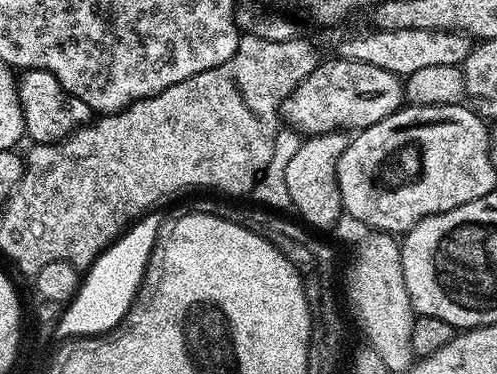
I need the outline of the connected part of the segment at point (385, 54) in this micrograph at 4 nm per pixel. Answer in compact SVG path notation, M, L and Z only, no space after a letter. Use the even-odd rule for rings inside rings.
M369 30L366 36L353 36L342 46L340 55L347 60L367 62L379 66L379 70L393 72L396 76L406 77L415 70L427 66L451 66L464 64L471 49L470 37L461 32L440 32L439 30Z

